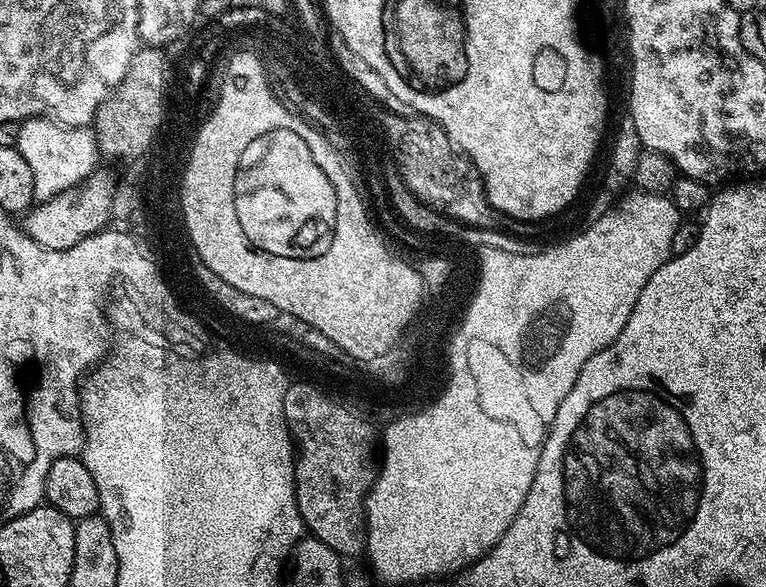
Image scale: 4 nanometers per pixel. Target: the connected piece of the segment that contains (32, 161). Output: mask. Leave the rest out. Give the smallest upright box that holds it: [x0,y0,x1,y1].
[15,118,98,202]

